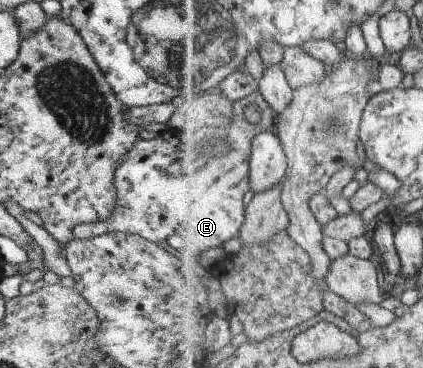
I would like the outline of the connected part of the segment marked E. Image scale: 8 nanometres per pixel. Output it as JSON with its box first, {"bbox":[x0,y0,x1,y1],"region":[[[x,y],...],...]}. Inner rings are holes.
{"bbox":[72,90,278,259],"region":[[[255,90],[250,96],[234,102],[233,106],[233,119],[231,120],[230,128],[226,132],[230,140],[230,148],[223,158],[221,156],[217,156],[206,159],[204,154],[202,154],[202,148],[200,148],[200,145],[196,145],[196,148],[194,148],[194,146],[186,146],[186,148],[184,148],[179,142],[179,131],[174,129],[167,128],[164,132],[158,133],[156,137],[151,140],[143,141],[138,138],[138,140],[129,148],[129,151],[126,154],[123,154],[120,164],[114,171],[113,185],[115,186],[115,206],[113,207],[113,212],[106,220],[100,221],[99,223],[76,225],[72,228],[74,238],[86,240],[103,234],[120,231],[123,233],[132,233],[133,235],[141,236],[143,239],[149,240],[154,244],[159,244],[165,251],[168,252],[178,252],[184,256],[198,256],[203,259],[210,259],[217,256],[222,244],[224,244],[224,242],[228,242],[228,240],[232,240],[234,237],[239,237],[241,228],[245,224],[247,206],[244,206],[244,196],[248,194],[248,190],[251,190],[251,154],[253,153],[253,140],[261,132],[274,130],[277,125],[276,118],[278,116],[274,108],[272,108],[271,104],[259,90]],[[254,103],[256,103],[263,112],[263,119],[259,123],[249,123],[245,119],[246,107]]]}

